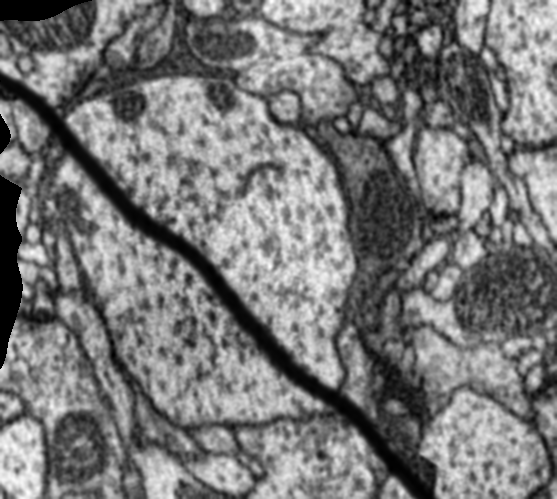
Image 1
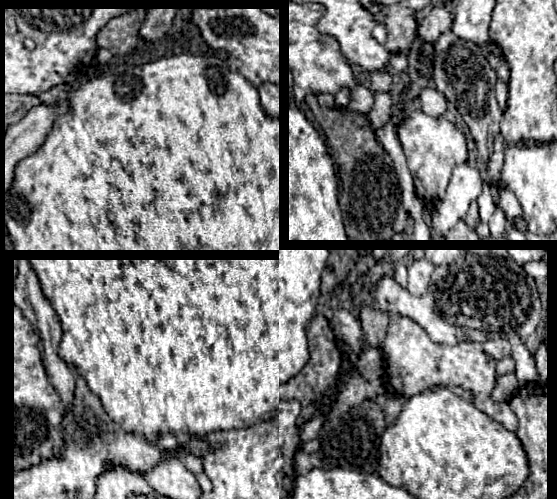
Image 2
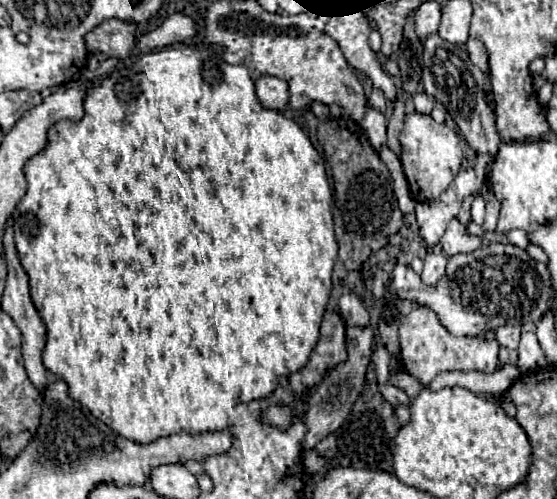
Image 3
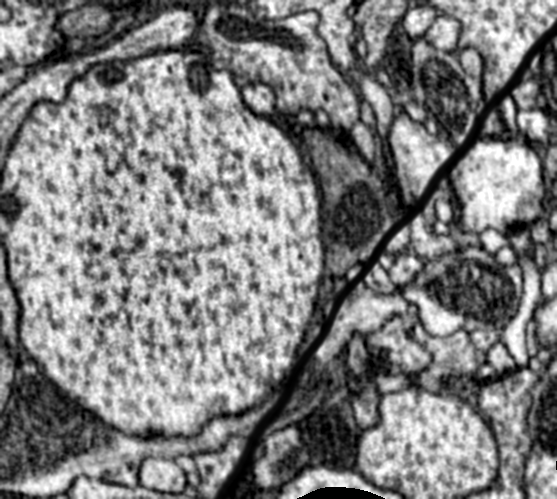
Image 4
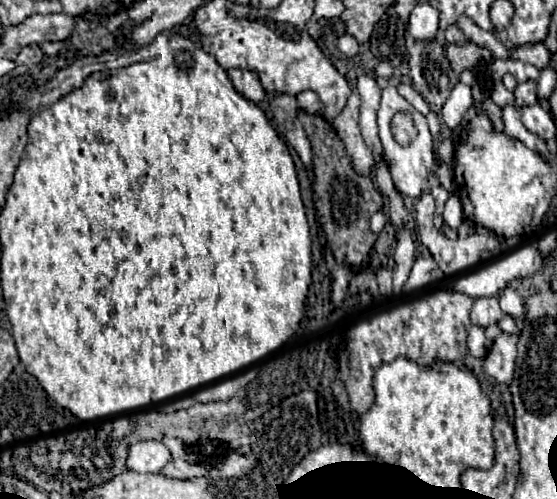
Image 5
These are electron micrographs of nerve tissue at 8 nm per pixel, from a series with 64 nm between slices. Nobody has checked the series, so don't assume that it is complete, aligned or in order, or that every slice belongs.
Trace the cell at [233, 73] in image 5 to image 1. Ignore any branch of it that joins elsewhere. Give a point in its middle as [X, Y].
[284, 105]

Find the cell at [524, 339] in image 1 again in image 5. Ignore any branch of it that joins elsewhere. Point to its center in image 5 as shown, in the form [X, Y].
[485, 312]

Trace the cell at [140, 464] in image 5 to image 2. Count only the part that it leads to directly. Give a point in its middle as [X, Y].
[170, 478]

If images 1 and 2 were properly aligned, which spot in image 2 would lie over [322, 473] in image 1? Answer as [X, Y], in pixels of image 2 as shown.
[258, 482]

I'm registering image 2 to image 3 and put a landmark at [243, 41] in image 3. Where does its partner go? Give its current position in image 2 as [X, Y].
[244, 47]

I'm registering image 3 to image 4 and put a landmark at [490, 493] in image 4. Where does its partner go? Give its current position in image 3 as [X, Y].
[527, 490]

